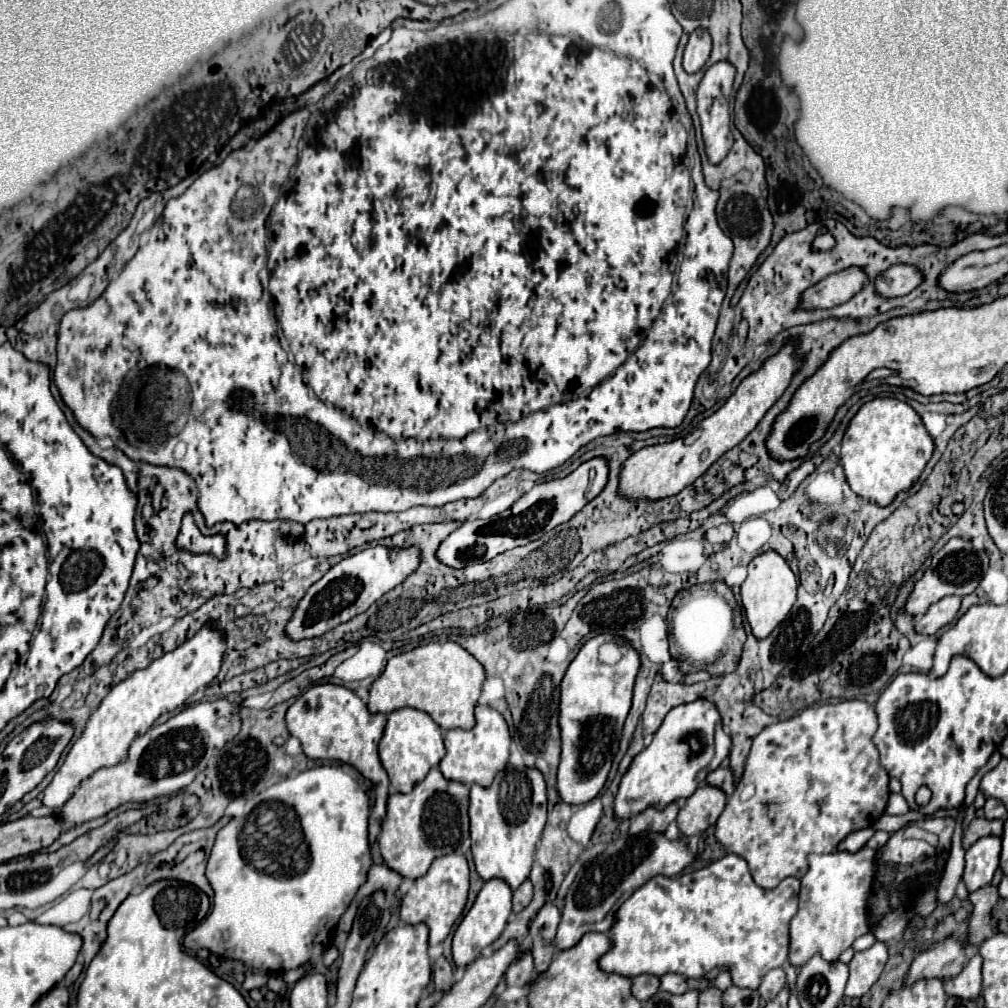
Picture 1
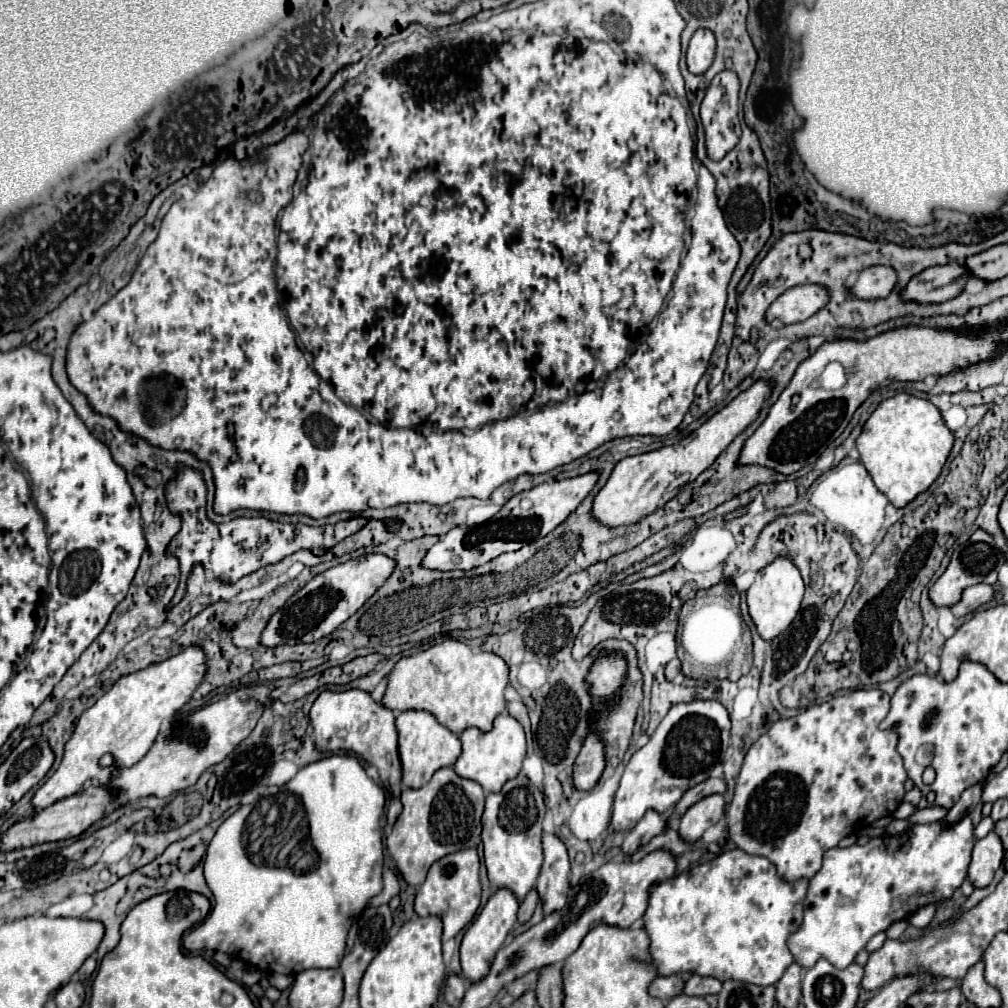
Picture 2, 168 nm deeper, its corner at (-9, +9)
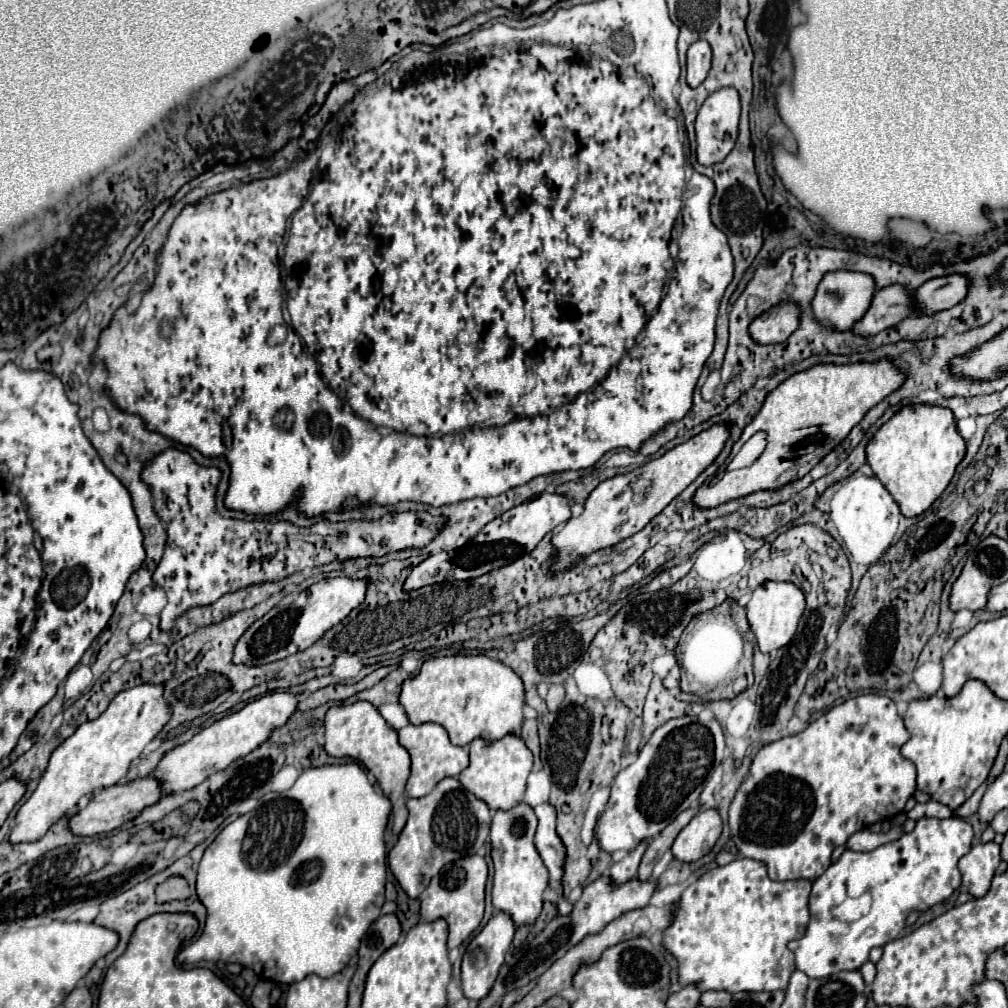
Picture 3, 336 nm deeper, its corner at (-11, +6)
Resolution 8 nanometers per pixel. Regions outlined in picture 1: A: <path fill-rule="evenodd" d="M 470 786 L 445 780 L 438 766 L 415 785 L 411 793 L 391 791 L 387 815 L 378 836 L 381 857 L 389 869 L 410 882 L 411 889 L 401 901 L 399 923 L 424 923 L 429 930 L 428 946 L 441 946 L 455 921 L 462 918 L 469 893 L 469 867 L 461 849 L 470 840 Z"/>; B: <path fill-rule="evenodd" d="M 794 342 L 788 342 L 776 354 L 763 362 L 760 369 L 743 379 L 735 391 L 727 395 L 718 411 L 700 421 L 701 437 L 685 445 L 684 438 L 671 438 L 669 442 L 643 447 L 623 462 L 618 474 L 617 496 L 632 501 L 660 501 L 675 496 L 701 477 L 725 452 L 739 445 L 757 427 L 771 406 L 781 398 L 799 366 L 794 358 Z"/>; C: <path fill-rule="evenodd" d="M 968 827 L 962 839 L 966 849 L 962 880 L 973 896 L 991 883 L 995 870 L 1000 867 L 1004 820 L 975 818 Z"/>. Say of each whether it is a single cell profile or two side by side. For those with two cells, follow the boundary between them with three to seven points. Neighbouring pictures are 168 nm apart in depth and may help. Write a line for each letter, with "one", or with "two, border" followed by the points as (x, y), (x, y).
A: two, border (459, 852), (453, 851), (437, 856), (421, 876), (409, 881)
B: one
C: two, border (1001, 838), (994, 835), (981, 836), (966, 849)

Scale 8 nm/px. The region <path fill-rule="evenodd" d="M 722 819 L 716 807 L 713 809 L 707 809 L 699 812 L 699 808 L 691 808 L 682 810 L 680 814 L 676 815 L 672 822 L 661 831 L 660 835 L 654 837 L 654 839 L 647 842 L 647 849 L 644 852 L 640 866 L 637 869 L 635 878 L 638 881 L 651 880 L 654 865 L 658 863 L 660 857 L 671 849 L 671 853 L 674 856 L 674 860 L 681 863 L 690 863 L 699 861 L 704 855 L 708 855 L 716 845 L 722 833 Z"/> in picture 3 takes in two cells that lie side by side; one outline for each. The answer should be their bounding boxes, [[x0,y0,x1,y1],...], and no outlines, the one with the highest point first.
[[635,807,699,881],[672,807,722,864]]

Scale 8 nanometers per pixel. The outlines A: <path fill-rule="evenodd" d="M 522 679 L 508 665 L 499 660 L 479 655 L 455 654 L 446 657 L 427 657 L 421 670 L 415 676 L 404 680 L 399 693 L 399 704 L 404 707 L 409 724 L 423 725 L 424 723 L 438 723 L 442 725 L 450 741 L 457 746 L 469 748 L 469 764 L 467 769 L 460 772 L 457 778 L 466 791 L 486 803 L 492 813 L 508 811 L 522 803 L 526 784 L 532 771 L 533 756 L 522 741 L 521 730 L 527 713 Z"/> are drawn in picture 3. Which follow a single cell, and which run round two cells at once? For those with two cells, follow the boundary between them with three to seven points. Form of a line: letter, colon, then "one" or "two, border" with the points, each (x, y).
A: two, border (518, 736), (516, 734), (505, 734), (491, 741), (483, 738), (474, 738), (468, 746)

